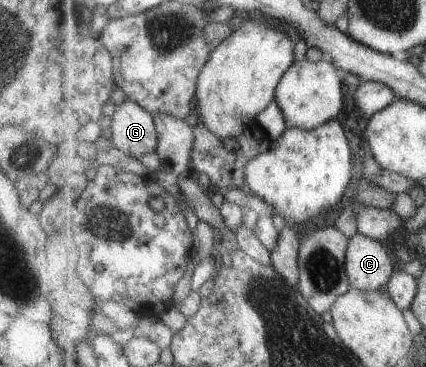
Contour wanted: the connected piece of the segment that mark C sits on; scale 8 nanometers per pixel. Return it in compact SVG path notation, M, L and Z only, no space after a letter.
M361 233L351 238L346 266L353 288L379 291L388 286L396 273L396 262L381 240Z

